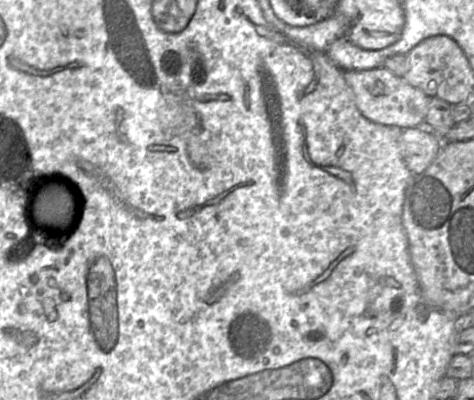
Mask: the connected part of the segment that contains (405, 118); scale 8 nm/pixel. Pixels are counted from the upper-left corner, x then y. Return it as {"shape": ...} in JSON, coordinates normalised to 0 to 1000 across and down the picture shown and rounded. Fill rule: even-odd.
{"shape":[[[804,165],[766,178],[728,175],[726,198],[747,230],[755,275],[776,300],[844,323],[895,313],[907,243],[865,213],[850,193],[840,193]]]}

